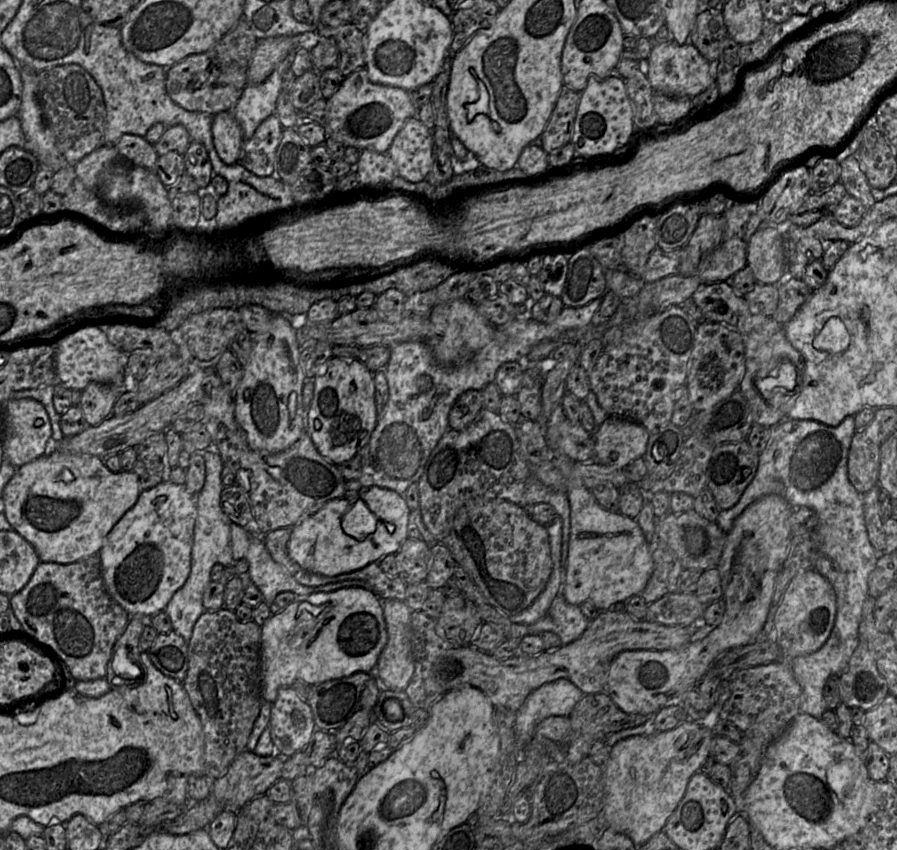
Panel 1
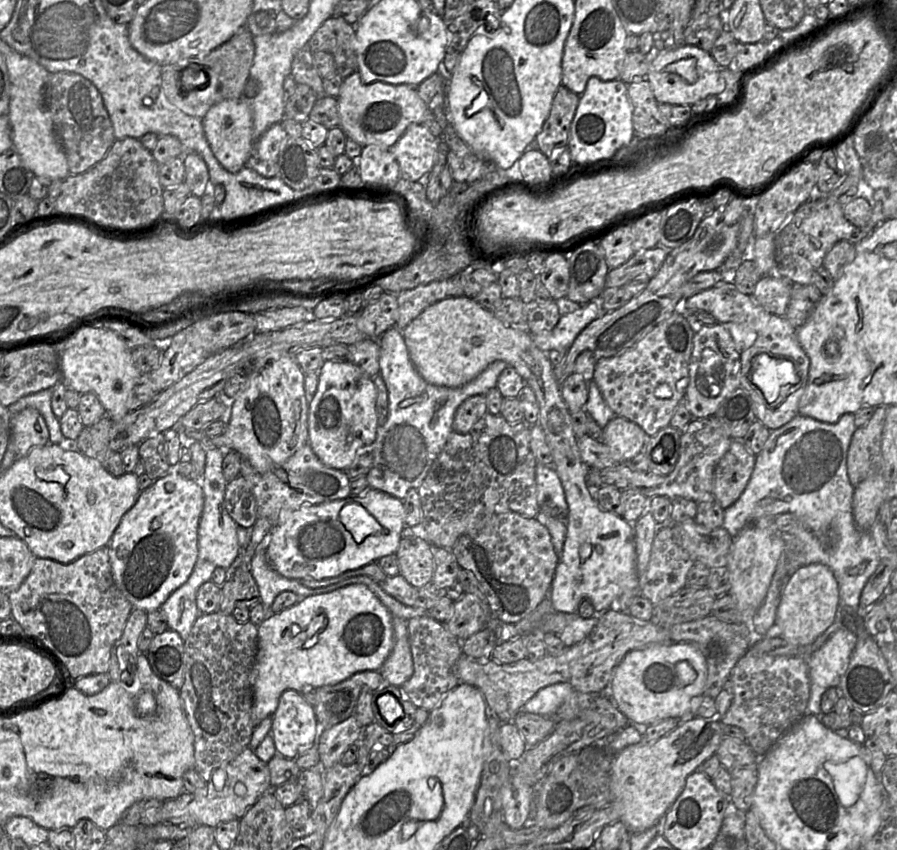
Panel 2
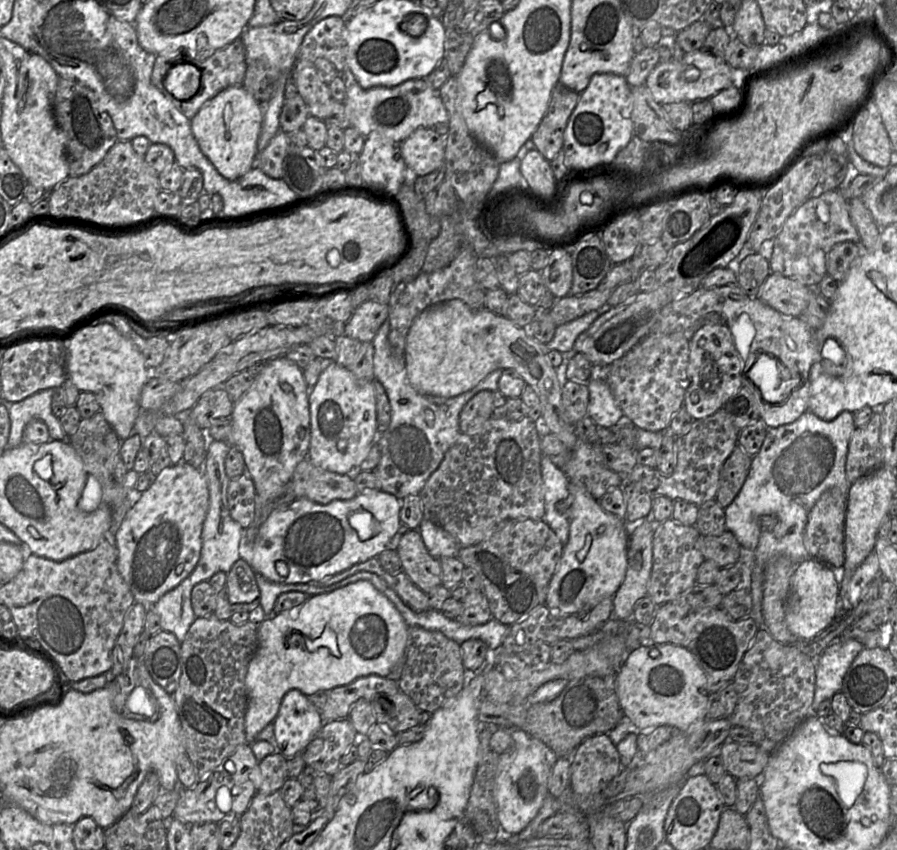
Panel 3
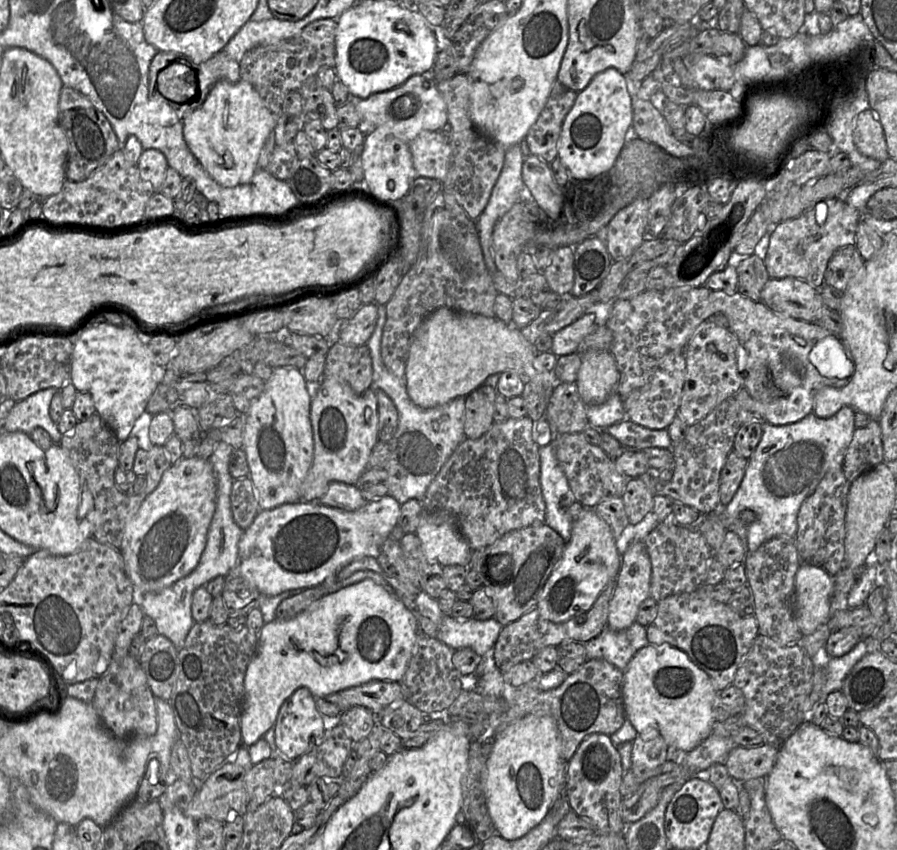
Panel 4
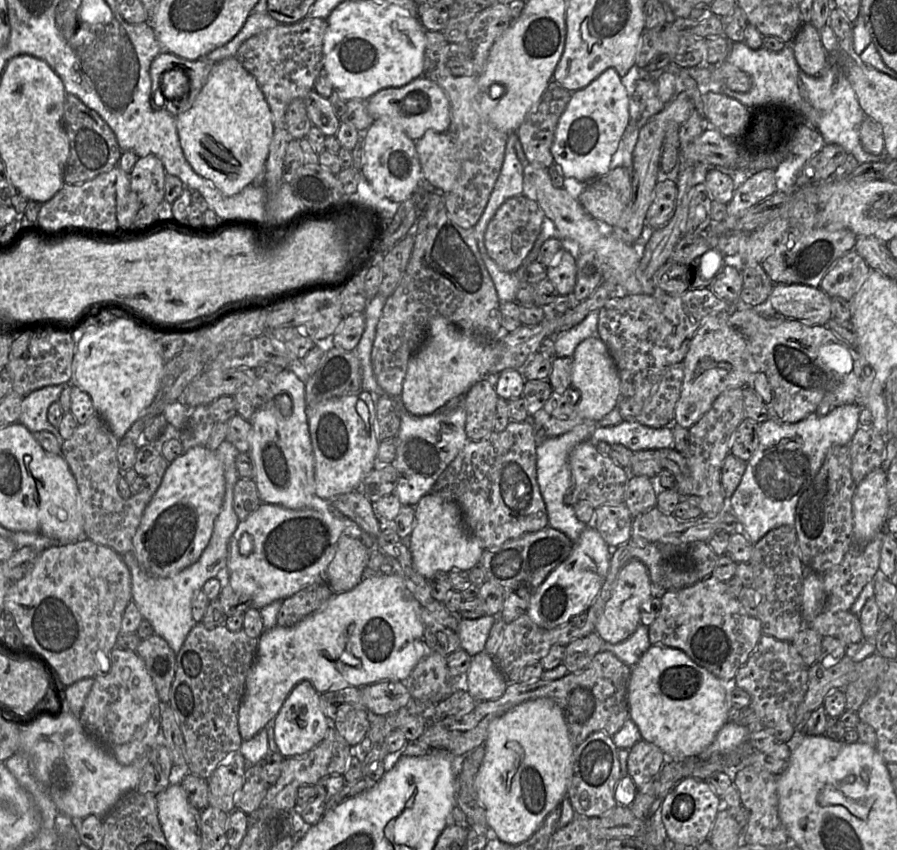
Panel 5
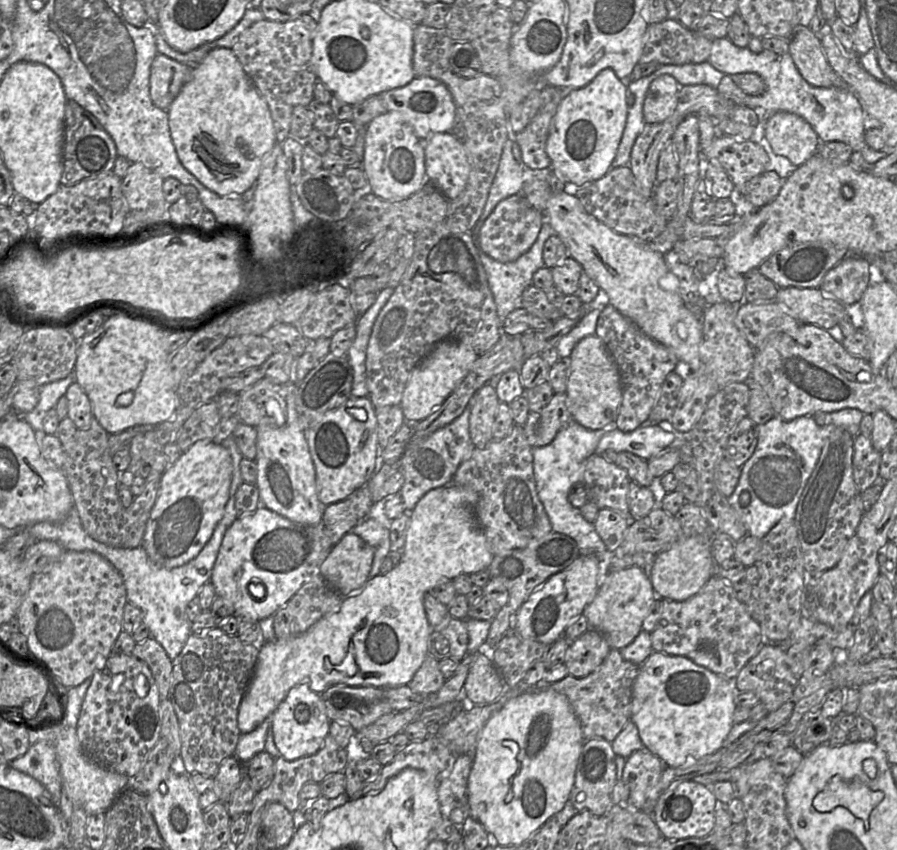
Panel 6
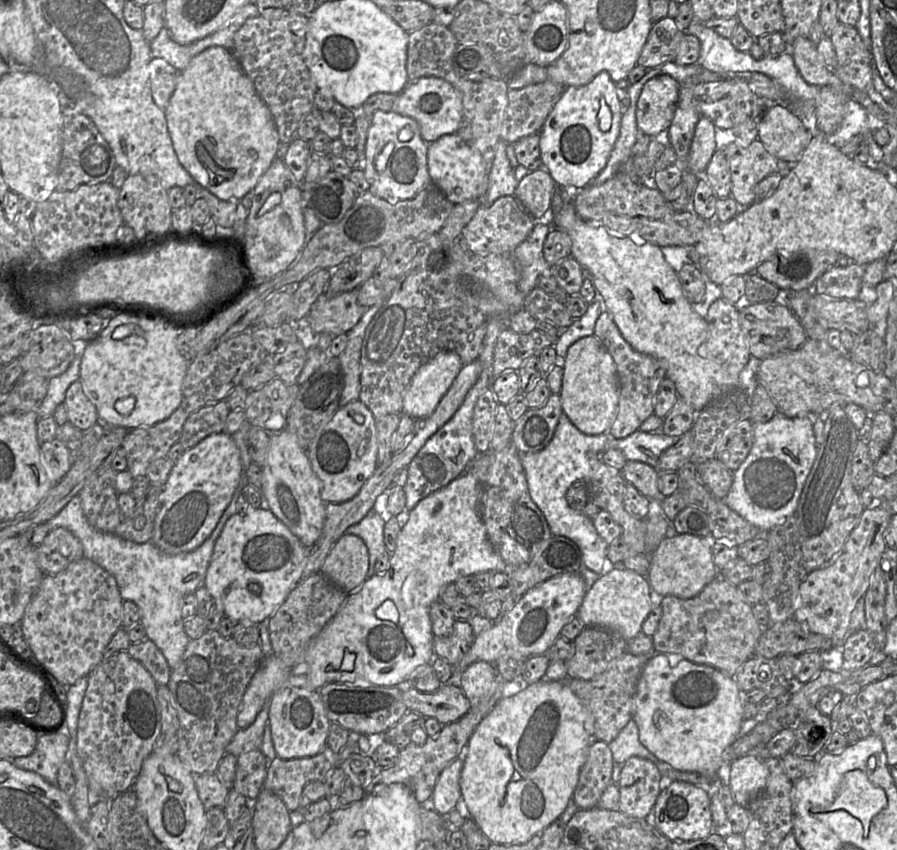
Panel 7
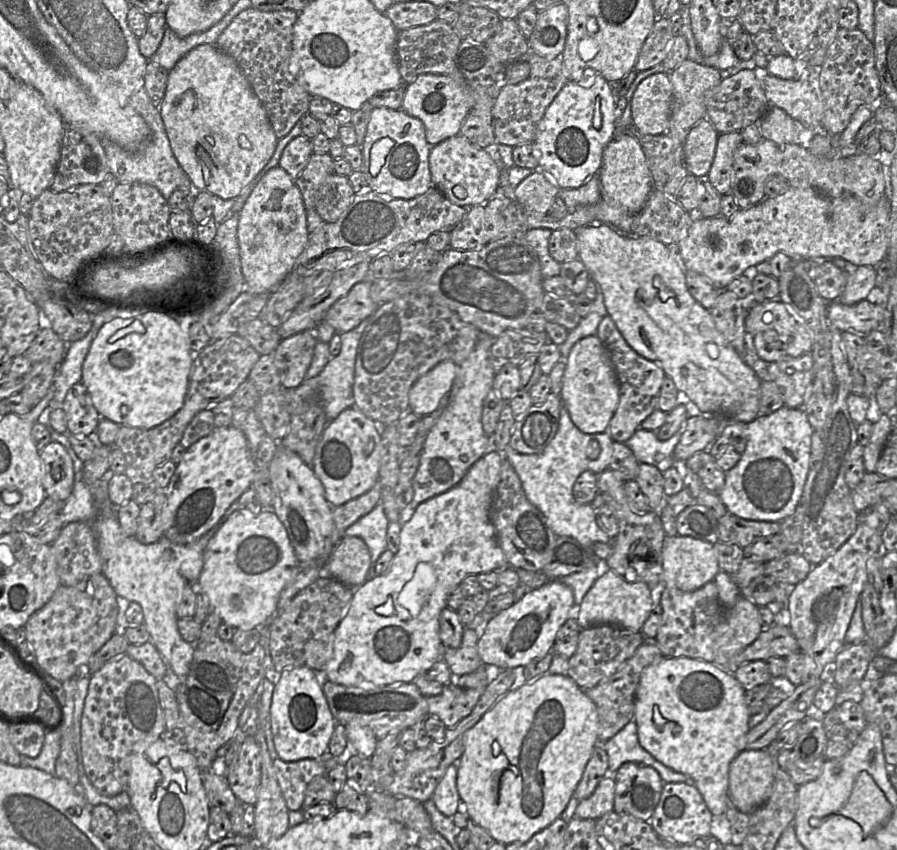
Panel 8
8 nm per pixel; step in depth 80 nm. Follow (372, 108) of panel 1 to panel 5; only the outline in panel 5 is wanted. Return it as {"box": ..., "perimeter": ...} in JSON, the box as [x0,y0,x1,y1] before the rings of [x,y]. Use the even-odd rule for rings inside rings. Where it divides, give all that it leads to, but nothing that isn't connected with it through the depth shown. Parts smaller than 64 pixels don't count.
{"box":[366,75,452,141],"perimeter":[[[423,75],[405,86],[386,88],[375,93],[366,104],[374,119],[398,125],[413,141],[419,140],[428,130],[446,132],[452,121],[450,102],[446,93],[437,83]]]}

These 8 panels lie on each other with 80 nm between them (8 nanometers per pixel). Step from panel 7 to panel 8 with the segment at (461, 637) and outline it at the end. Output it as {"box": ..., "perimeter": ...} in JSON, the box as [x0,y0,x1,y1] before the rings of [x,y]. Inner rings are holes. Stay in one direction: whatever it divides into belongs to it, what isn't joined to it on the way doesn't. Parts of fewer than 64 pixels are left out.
{"box":[441,627,485,676],"perimeter":[[[466,627],[458,648],[443,648],[441,659],[448,664],[453,676],[469,674],[485,665],[478,655],[478,640],[475,629]]]}

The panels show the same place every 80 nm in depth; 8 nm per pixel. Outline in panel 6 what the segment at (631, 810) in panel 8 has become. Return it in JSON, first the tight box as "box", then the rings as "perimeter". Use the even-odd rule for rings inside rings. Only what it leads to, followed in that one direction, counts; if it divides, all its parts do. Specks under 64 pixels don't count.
{"box":[622,748,664,810],"perimeter":[[[647,748],[636,750],[626,758],[622,772],[622,782],[629,789],[626,807],[642,810],[647,792],[660,779],[664,763]]]}

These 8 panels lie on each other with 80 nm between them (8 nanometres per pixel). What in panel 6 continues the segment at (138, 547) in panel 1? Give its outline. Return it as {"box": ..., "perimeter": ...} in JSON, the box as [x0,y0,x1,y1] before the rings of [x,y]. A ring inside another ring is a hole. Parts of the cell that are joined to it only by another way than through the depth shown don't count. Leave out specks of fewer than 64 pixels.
{"box":[142,439,233,568],"perimeter":[[[212,439],[195,442],[168,466],[162,474],[142,541],[142,547],[155,565],[175,568],[199,554],[223,517],[229,500],[232,474],[233,462],[229,451]]]}

